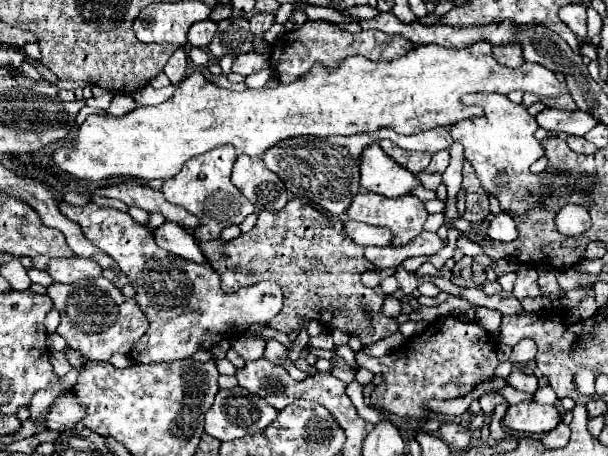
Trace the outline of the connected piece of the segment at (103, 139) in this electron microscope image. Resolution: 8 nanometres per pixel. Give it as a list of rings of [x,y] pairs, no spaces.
[[[475,42],[467,48],[443,48],[437,44],[415,46],[401,58],[395,60],[379,60],[371,62],[363,56],[349,56],[335,68],[325,68],[317,64],[307,76],[295,80],[293,84],[277,84],[273,88],[259,88],[259,90],[229,90],[219,88],[203,78],[201,72],[191,72],[185,76],[177,86],[175,94],[159,104],[159,106],[137,106],[125,116],[89,116],[79,132],[75,146],[61,148],[53,154],[55,164],[83,180],[99,182],[109,176],[133,176],[145,182],[153,178],[173,178],[181,166],[199,154],[213,150],[215,146],[233,144],[239,154],[247,156],[263,156],[269,148],[287,140],[291,136],[353,136],[365,134],[381,128],[393,128],[397,134],[411,136],[415,132],[425,132],[437,126],[451,126],[459,120],[477,116],[481,110],[475,106],[463,106],[461,96],[471,92],[497,92],[509,94],[511,90],[533,92],[537,96],[561,96],[567,94],[567,86],[561,84],[555,74],[541,64],[525,62],[521,68],[505,68],[501,66],[493,54],[489,42]]]

